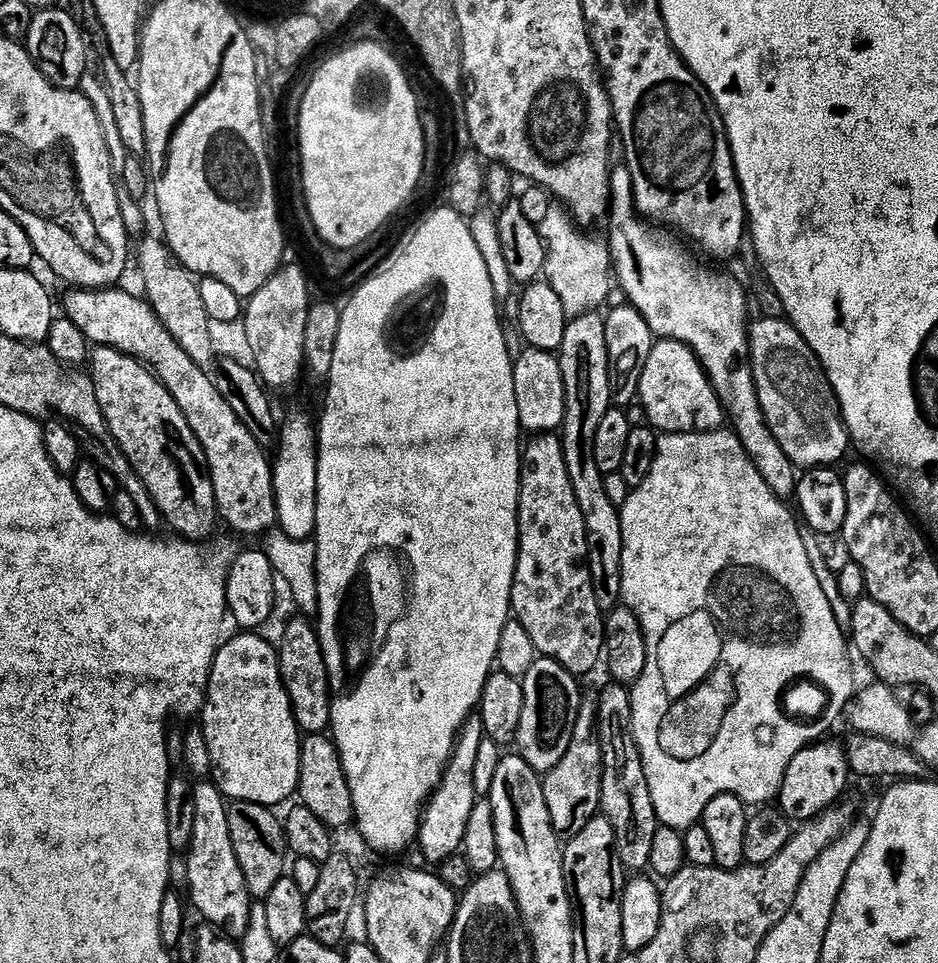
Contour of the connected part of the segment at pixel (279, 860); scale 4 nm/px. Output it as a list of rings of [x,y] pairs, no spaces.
[[[236,802],[228,808],[228,829],[234,854],[244,872],[244,881],[248,884],[249,893],[260,902],[264,902],[272,895],[284,876],[286,840],[282,835],[281,825],[275,824],[276,814],[275,811],[265,808],[263,804]]]

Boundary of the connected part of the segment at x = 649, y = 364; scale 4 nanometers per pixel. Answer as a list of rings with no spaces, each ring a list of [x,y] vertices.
[[[657,339],[640,376],[638,404],[644,407],[657,433],[694,432],[705,427],[704,400],[700,397],[702,369],[692,349],[677,340]]]

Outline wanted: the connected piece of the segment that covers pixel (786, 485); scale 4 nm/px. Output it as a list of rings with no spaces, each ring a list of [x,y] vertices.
[[[736,348],[730,368],[728,368],[728,382],[730,382],[730,404],[723,404],[722,408],[726,415],[732,419],[731,427],[740,437],[742,446],[748,457],[752,459],[753,466],[762,474],[766,486],[782,501],[791,501],[791,496],[796,492],[796,475],[798,469],[792,464],[790,458],[783,453],[782,447],[775,441],[770,428],[766,424],[766,418],[759,406],[758,394],[755,390],[755,380],[752,377],[752,364],[749,350]]]

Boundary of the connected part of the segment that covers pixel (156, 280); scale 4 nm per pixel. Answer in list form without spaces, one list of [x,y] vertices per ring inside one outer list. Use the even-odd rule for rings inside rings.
[[[152,254],[143,262],[140,272],[146,290],[145,297],[156,316],[170,330],[175,341],[186,350],[186,354],[193,358],[195,364],[205,370],[211,369],[210,366],[216,362],[210,337],[214,328],[200,294],[199,279],[183,265],[168,260],[161,260],[158,255]]]

